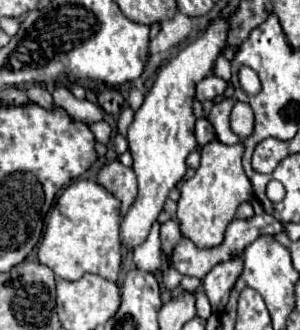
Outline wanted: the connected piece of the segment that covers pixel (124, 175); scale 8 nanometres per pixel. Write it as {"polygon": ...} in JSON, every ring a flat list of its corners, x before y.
{"polygon":[[111,161,99,171,97,181,121,201,121,213,125,215,137,195,137,177,133,175,133,169,121,165,119,161]]}

